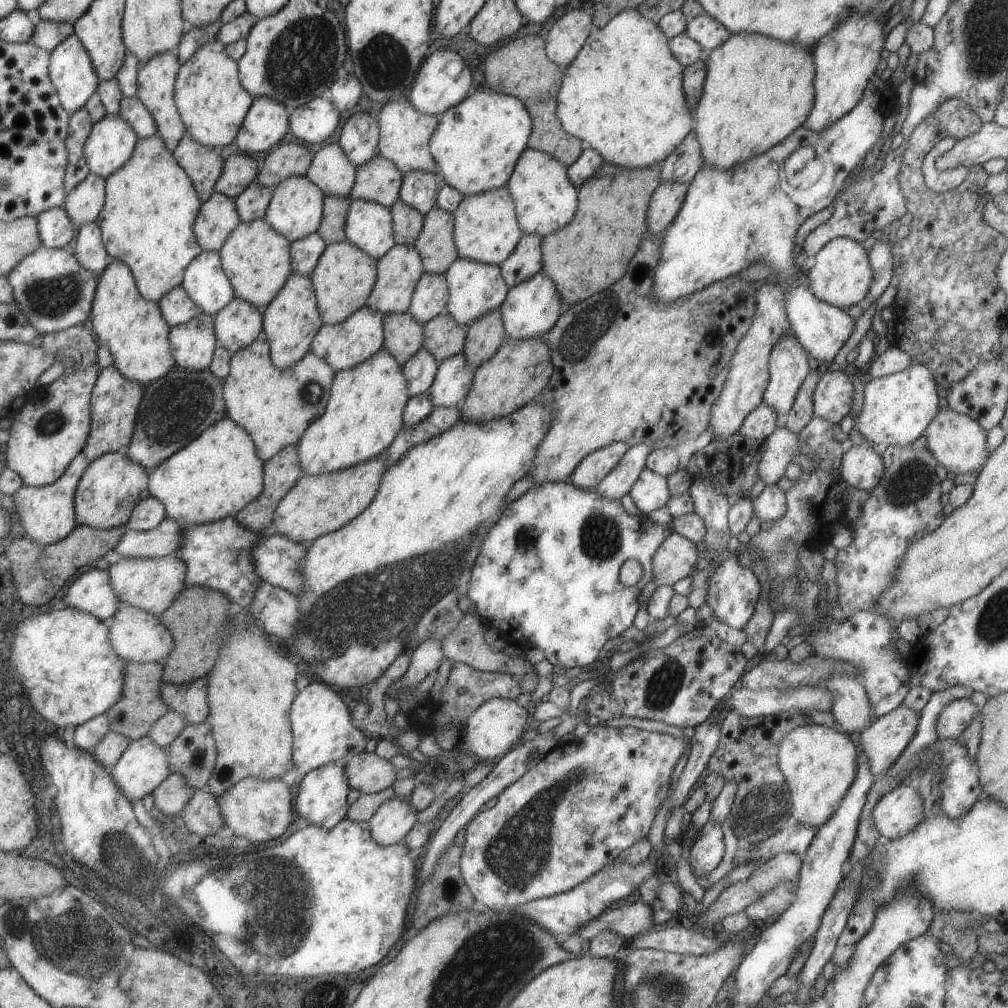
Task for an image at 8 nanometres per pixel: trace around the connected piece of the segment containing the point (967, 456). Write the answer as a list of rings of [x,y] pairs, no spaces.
[[[948,408],[936,414],[936,418],[930,422],[926,430],[925,438],[928,440],[928,448],[934,454],[936,461],[942,464],[948,472],[958,476],[982,470],[987,456],[991,453],[988,450],[987,433],[976,420]]]

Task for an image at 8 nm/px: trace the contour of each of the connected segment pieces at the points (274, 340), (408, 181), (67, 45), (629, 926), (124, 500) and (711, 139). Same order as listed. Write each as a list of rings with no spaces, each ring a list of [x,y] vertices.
[[[296,273],[288,278],[276,298],[262,310],[262,316],[263,337],[268,342],[270,360],[278,370],[300,362],[311,351],[314,336],[323,326],[312,280],[309,276]]]
[[[420,170],[408,172],[403,176],[400,200],[425,216],[437,206],[440,184],[439,174],[420,172]]]
[[[72,34],[64,40],[56,49],[51,53],[49,78],[56,88],[56,94],[62,104],[62,108],[68,112],[69,115],[74,114],[76,110],[80,110],[88,102],[88,98],[97,92],[98,74],[92,66],[92,60],[86,52],[86,48],[82,45],[82,42],[78,40],[76,34]]]
[[[639,897],[634,900],[633,904],[622,902],[618,910],[606,910],[600,916],[592,918],[590,922],[586,922],[578,932],[580,938],[591,941],[602,932],[612,932],[622,938],[637,938],[646,932],[648,928],[654,927],[654,920],[652,914],[654,910],[650,904],[646,904],[644,900]]]
[[[123,451],[104,454],[93,460],[84,470],[74,494],[76,524],[102,530],[126,525],[136,504],[151,496],[148,490],[149,474],[140,464],[132,462]]]
[[[734,34],[730,40],[708,54],[705,64],[707,76],[702,98],[694,112],[693,129],[704,162],[712,168],[728,170],[768,152],[802,126],[814,108],[814,58],[812,52],[800,44],[774,40],[762,34]]]

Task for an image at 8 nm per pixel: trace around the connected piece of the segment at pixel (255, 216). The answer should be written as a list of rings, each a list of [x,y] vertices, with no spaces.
[[[258,181],[252,182],[240,196],[234,199],[241,221],[265,219],[272,196],[271,188],[262,186]]]

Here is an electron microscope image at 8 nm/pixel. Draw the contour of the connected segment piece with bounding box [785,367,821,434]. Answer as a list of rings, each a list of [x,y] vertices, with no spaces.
[[[814,367],[807,378],[804,378],[800,390],[794,400],[791,412],[788,414],[786,427],[794,434],[800,434],[808,422],[814,417],[814,392],[819,382],[820,373]]]

